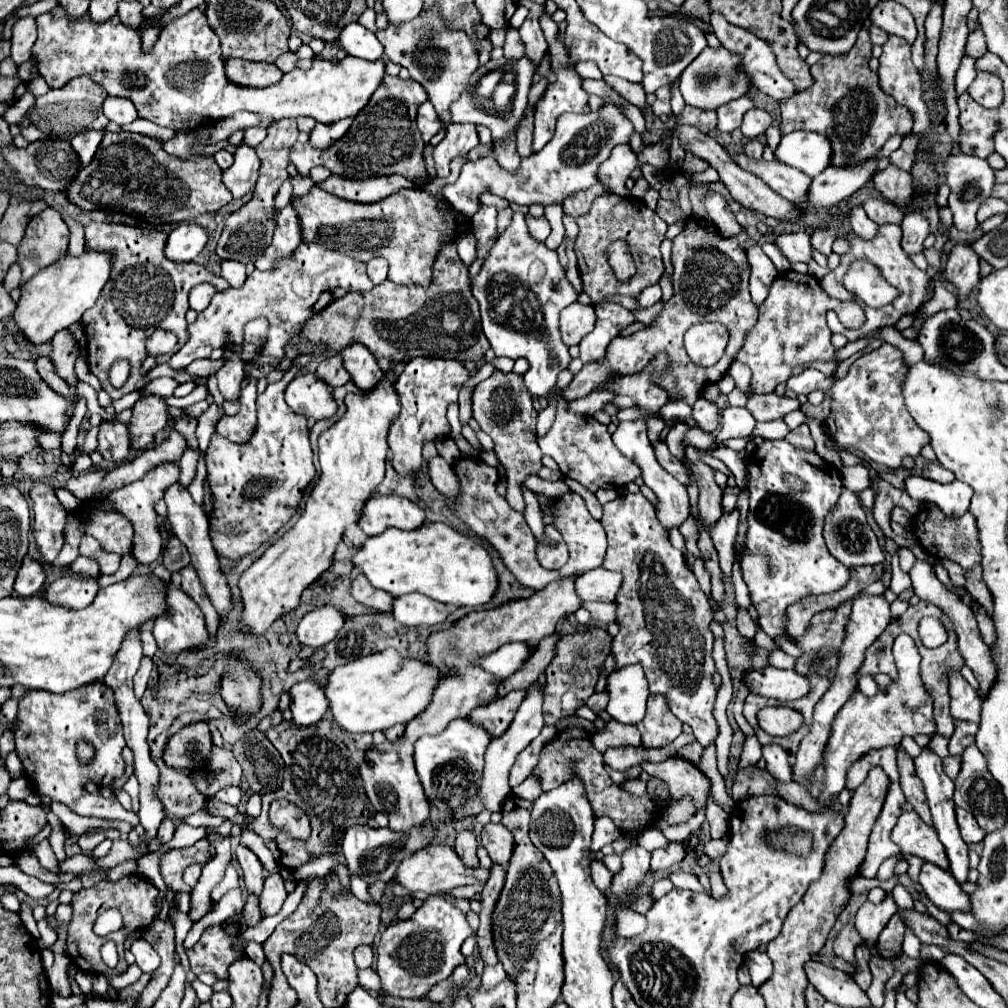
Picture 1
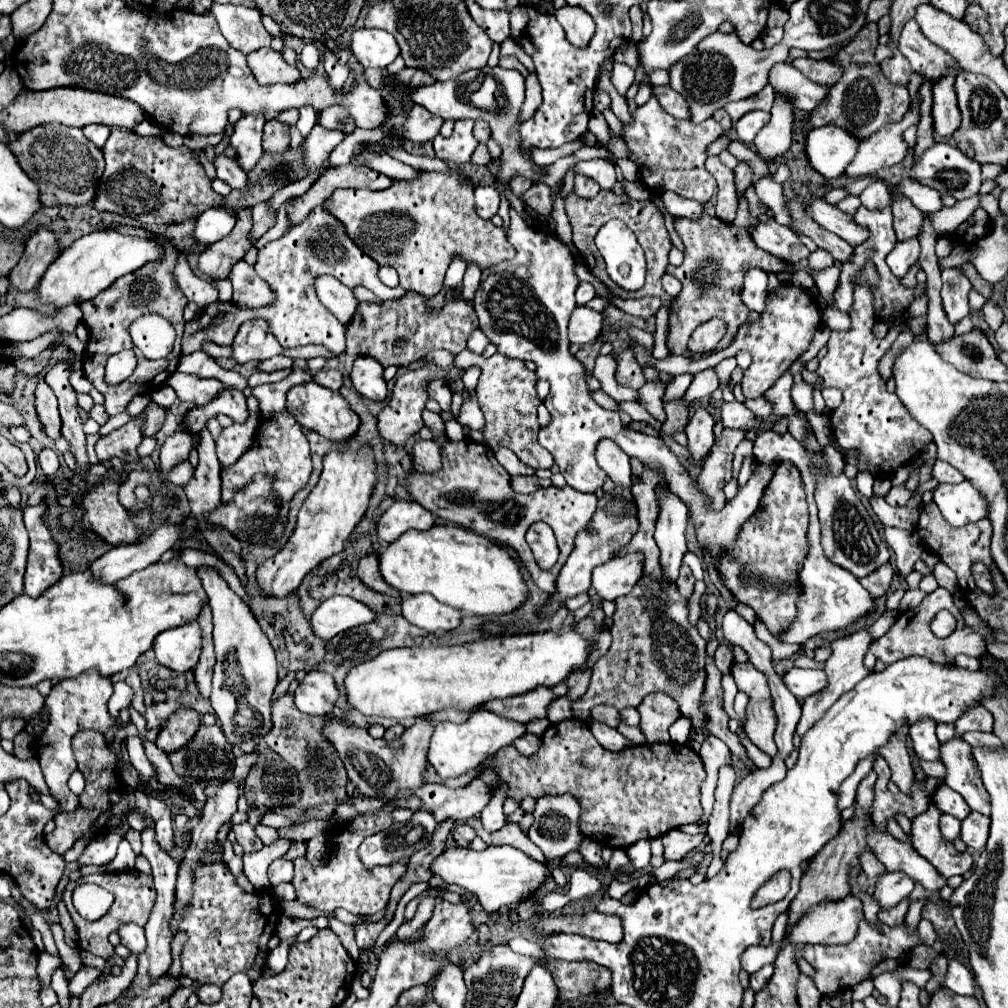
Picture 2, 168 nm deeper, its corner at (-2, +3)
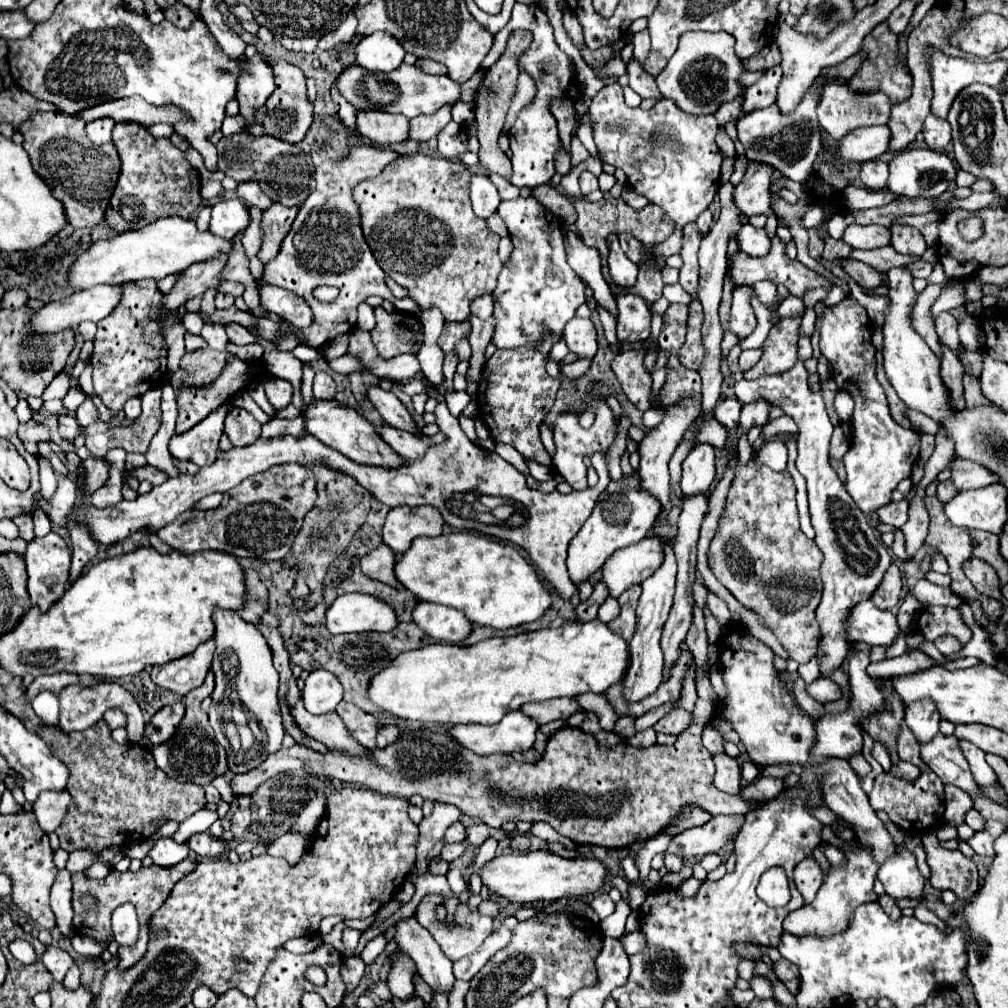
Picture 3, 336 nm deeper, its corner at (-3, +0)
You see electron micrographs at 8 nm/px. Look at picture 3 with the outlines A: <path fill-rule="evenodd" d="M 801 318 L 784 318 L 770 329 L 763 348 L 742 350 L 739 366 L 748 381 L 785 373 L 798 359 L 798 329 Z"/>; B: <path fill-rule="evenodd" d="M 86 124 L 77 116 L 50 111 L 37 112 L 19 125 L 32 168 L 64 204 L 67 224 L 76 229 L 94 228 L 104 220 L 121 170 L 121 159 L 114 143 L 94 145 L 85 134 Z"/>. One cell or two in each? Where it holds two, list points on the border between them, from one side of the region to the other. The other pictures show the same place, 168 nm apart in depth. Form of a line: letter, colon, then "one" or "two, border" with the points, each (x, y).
A: two, border (763, 348), (759, 359), (744, 372)
B: one

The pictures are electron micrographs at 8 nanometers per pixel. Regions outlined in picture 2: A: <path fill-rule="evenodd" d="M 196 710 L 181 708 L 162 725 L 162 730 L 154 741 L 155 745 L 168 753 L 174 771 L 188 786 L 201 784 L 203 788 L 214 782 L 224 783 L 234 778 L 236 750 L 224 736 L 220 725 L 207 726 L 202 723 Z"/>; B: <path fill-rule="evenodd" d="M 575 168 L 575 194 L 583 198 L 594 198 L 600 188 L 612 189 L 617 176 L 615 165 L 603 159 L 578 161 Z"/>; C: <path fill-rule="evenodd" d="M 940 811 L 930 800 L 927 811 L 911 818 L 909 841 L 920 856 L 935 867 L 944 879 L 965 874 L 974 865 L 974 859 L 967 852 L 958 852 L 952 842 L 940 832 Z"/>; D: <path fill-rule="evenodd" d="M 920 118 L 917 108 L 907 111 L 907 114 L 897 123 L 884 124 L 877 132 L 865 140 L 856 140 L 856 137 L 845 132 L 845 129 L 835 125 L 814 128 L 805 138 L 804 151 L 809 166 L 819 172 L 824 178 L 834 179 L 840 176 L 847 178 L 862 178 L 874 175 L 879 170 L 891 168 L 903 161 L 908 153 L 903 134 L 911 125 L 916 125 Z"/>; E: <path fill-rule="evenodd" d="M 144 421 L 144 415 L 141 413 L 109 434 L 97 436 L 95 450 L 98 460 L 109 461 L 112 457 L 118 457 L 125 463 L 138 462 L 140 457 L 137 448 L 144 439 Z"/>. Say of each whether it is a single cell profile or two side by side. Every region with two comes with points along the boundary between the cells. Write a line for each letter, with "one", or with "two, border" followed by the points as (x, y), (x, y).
A: two, border (202, 723), (186, 744), (176, 751), (168, 753)
B: two, border (576, 175), (583, 174), (589, 176), (600, 187)
C: one
D: two, border (860, 141), (857, 151), (844, 168), (842, 174)
E: one

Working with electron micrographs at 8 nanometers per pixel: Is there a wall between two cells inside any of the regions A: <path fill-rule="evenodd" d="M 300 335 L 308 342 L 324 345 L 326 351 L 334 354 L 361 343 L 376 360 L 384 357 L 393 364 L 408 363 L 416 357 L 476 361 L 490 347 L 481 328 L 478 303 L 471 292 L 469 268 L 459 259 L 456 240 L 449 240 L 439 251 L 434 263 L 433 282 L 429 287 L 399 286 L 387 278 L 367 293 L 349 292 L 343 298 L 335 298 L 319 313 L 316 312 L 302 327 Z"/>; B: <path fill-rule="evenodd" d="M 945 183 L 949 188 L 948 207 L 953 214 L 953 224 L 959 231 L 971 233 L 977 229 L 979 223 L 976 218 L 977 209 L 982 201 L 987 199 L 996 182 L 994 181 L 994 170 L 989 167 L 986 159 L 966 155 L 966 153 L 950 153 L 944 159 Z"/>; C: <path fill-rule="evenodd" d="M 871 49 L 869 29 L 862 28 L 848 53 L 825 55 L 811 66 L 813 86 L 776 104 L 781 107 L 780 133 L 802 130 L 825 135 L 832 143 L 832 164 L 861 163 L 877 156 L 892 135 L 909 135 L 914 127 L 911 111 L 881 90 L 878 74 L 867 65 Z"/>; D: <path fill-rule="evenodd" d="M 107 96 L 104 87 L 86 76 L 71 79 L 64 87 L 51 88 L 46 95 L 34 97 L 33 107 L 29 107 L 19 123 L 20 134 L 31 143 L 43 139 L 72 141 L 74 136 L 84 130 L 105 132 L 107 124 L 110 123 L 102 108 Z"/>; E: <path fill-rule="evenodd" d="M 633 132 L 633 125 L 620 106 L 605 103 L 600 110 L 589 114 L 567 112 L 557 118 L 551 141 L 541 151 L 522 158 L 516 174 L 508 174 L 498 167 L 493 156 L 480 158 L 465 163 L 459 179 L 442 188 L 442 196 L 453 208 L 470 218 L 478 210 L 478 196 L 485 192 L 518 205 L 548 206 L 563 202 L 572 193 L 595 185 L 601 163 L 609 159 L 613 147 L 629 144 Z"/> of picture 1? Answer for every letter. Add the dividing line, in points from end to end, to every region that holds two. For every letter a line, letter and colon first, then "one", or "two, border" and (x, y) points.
A: one
B: one
C: one
D: one
E: one

